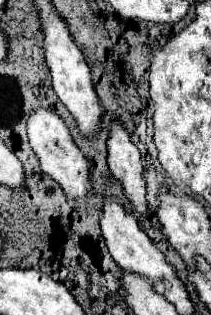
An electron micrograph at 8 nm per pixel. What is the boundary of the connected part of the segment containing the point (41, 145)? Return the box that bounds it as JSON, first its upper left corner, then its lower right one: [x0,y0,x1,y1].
[28,108,90,198]

